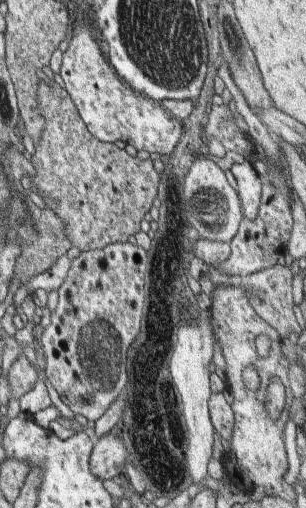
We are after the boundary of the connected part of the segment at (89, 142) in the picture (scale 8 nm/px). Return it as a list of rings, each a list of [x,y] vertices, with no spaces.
[[[55,81],[39,83],[37,101],[43,111],[43,117],[49,117],[45,117],[45,129],[41,133],[41,151],[37,141],[35,153],[28,157],[35,167],[35,173],[29,173],[33,187],[37,187],[35,193],[41,196],[41,201],[46,200],[47,207],[53,209],[63,221],[67,239],[81,252],[100,250],[115,242],[127,242],[128,237],[137,235],[139,221],[145,217],[157,197],[159,173],[155,171],[152,159],[141,161],[115,144],[98,140],[87,129],[69,92]]]

